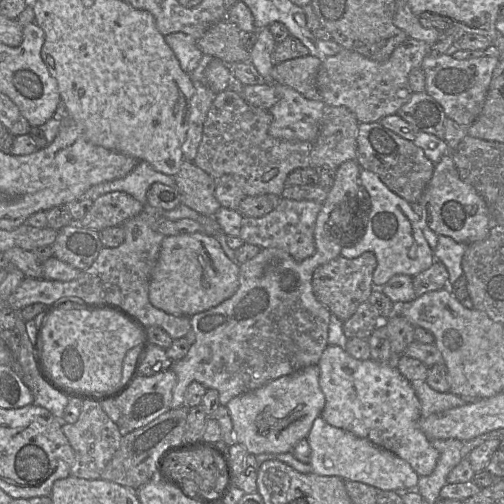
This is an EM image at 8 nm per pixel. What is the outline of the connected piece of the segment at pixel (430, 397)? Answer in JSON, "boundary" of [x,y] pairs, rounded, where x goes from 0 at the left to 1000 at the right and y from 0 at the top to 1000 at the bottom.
{"boundary":[[[817,756],[817,766],[833,798],[835,827],[847,827],[897,810],[913,808],[958,790],[913,788],[895,778],[867,778],[845,756]]]}

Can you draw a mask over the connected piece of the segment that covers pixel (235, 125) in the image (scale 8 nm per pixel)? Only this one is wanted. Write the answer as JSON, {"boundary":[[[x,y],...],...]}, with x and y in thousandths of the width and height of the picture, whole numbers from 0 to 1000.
{"boundary":[[[452,177],[433,185],[411,224],[403,250],[401,276],[393,292],[391,308],[383,317],[385,327],[427,357],[442,347],[460,349],[486,389],[524,385],[558,389],[571,347],[587,335],[617,329],[617,286],[589,278],[542,274],[534,266],[538,242],[540,230],[530,218],[496,210],[464,179]]]}

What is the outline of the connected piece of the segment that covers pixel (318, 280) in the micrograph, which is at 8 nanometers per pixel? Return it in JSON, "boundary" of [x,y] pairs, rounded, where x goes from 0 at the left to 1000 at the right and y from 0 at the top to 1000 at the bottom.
{"boundary":[[[722,500],[702,514],[673,508],[623,536],[619,546],[621,581],[657,623],[685,639],[704,621],[714,603],[730,597],[740,577],[738,550],[746,530],[748,514],[738,500]]]}

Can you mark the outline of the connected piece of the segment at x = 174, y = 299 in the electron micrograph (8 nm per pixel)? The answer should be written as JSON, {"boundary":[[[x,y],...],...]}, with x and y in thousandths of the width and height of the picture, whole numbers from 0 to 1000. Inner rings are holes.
{"boundary":[[[371,462],[327,468],[302,536],[296,597],[315,615],[379,629],[456,591],[474,567],[474,524],[458,518],[425,468]]]}

